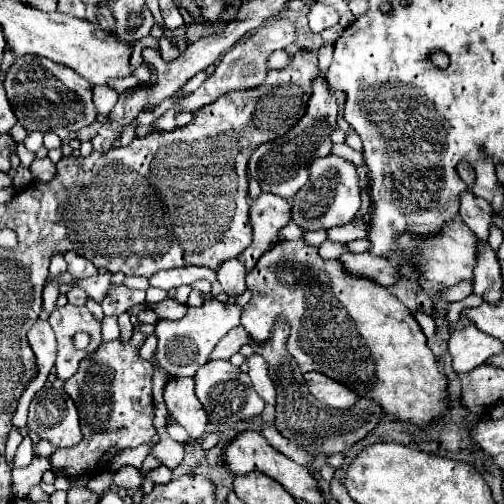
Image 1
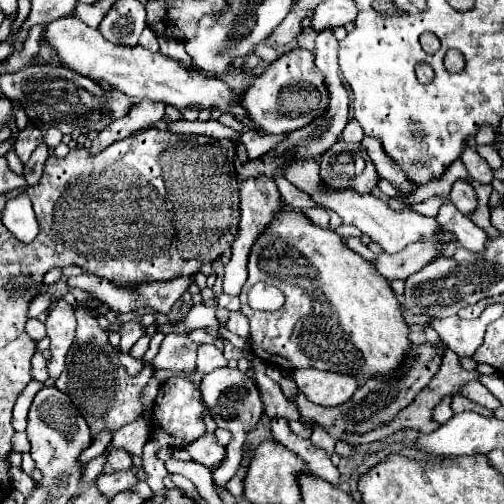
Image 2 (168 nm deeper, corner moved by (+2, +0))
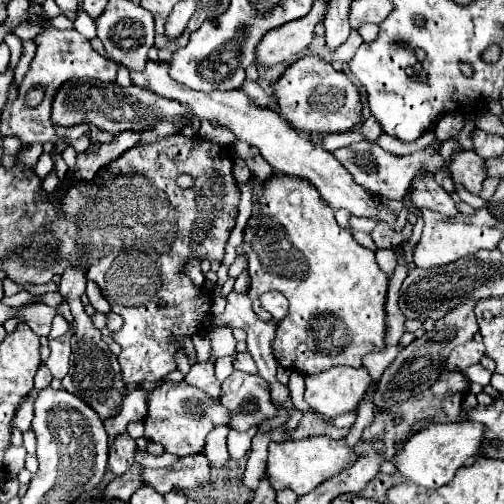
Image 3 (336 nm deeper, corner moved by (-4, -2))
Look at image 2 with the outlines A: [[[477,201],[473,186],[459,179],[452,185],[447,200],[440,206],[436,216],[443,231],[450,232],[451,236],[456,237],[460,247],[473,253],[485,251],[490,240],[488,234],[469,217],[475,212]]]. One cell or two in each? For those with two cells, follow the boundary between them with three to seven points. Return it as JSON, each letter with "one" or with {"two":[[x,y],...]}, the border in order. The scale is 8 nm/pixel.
{"A":{"two":[[447,200],[458,209],[468,216]]}}

